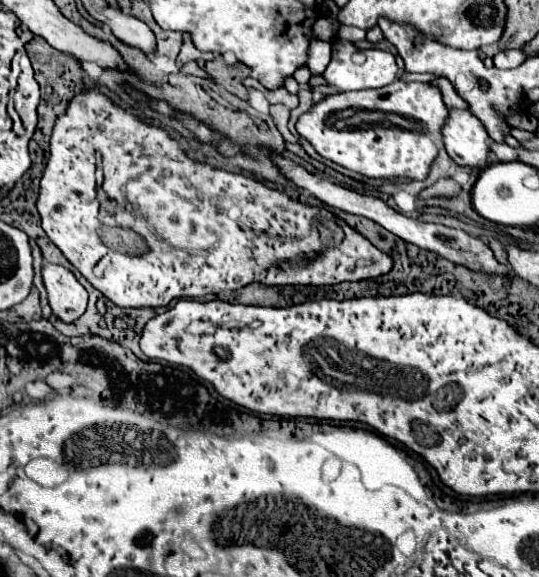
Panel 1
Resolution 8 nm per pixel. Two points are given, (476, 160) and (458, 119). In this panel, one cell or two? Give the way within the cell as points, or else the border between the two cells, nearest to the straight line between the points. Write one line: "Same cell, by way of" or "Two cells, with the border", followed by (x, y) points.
Same cell, by way of (455, 135)

